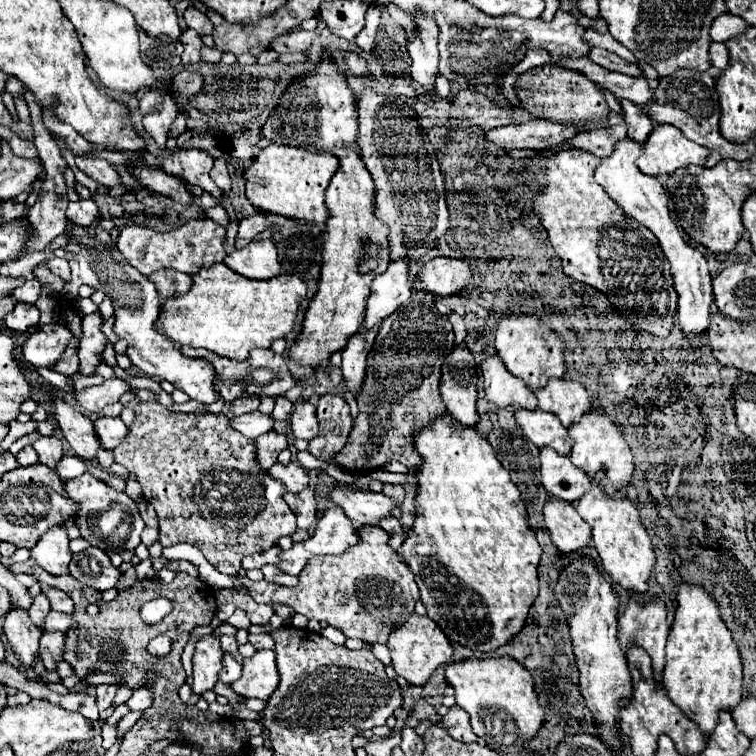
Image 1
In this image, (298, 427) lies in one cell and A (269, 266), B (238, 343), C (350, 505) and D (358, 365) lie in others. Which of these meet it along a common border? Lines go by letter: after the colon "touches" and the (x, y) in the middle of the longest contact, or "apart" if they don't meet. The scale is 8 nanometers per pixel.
A: apart
B: apart
C: apart
D: apart

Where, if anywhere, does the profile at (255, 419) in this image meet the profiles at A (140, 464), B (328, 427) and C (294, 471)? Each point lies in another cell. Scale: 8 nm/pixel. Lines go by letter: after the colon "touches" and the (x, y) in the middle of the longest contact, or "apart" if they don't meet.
A: touches (240, 432)
B: apart
C: apart

